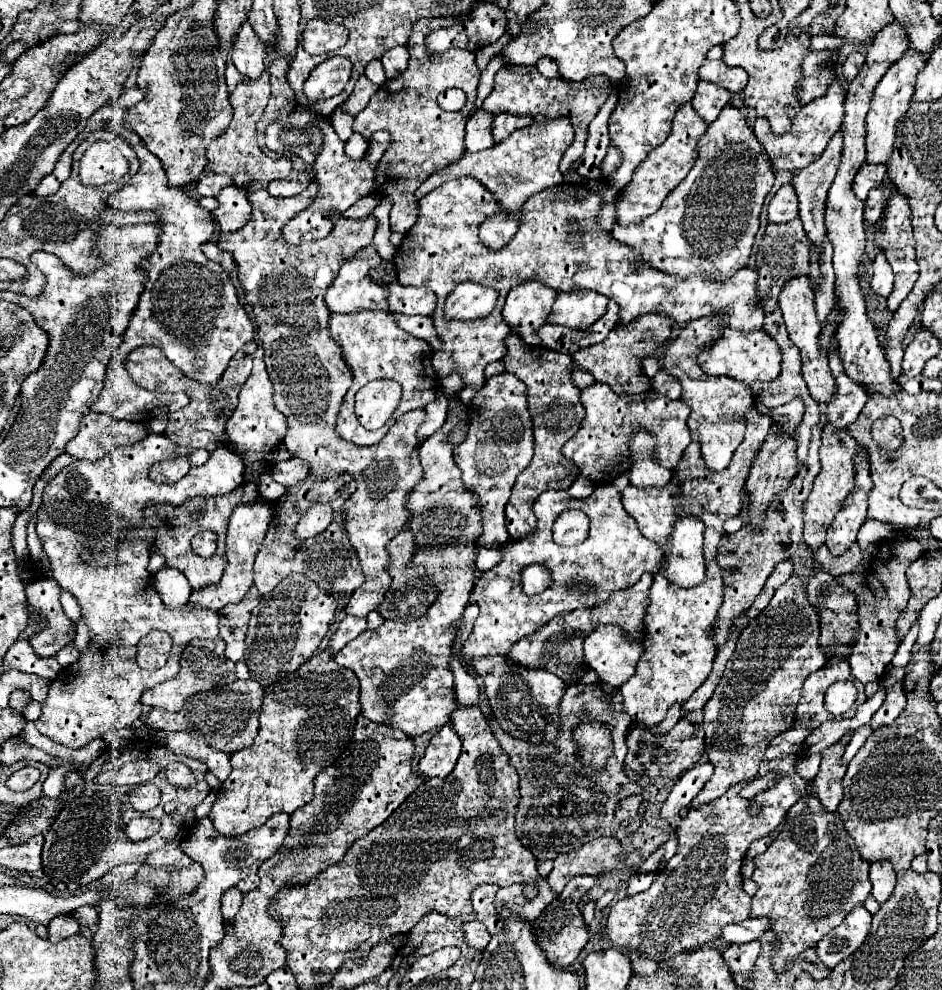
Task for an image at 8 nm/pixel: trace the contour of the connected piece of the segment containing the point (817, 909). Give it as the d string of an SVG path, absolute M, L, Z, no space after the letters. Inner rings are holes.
M810 784L804 796L788 810L780 834L768 846L768 850L754 858L754 876L752 880L760 886L758 894L752 898L752 916L770 916L774 920L774 932L778 934L778 952L774 952L774 968L778 972L790 964L798 952L818 944L826 932L836 928L854 904L862 904L870 894L870 880L868 880L868 862L856 850L854 840L844 830L844 822L836 812L826 812L826 808L816 798L816 788Z

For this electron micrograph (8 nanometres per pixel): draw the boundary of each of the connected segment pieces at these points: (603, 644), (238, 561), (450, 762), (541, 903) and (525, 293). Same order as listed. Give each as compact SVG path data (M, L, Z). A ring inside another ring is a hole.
M598 626L584 642L586 664L610 686L622 686L634 676L642 652L640 640L628 642L626 634L614 626Z
M260 502L260 504L246 504L246 506L242 504L242 506L238 506L232 512L230 524L228 524L228 538L226 538L228 564L224 568L224 574L222 574L218 586L204 586L198 592L198 604L202 608L208 608L208 610L218 612L226 604L236 604L236 602L240 602L244 598L244 594L252 586L252 576L254 576L252 564L254 564L254 558L256 558L262 542L264 542L264 536L268 532L270 520L272 520L272 510L264 502Z
M450 724L442 726L440 732L430 740L420 764L418 764L418 772L422 776L436 776L436 778L446 778L460 756L462 750L462 740L460 736L454 732L454 728Z
M540 878L540 886L538 888L538 898L526 898L524 896L524 886L522 884L512 884L512 886L504 886L498 890L496 894L496 908L500 912L502 918L520 918L520 920L526 920L526 922L532 922L540 916L540 912L558 896L550 886L548 886L548 880L546 878Z
M526 282L518 284L510 290L502 318L510 328L518 328L518 336L528 346L538 346L540 338L536 336L536 330L546 324L548 314L552 312L552 304L556 300L554 290L546 290L544 284L538 282Z

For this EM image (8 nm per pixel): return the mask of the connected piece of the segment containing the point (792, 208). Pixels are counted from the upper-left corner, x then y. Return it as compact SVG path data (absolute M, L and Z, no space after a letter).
M784 184L768 206L768 220L790 222L794 218L798 218L798 198L792 184Z

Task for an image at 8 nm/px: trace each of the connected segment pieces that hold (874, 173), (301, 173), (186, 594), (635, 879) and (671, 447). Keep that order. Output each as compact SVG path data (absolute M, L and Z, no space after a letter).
M878 164L878 166L860 166L856 178L854 178L854 184L852 189L855 195L862 201L866 200L867 195L874 186L882 184L884 180L884 174L886 174L886 166Z
M296 156L296 158L290 158L294 168L290 172L290 176L282 178L282 180L274 180L268 184L268 192L270 196L282 196L282 198L288 198L288 196L298 196L302 190L306 190L310 186L310 176L306 176L306 164L302 164L302 160Z
M160 568L154 576L154 588L160 594L166 608L184 606L192 594L192 588L182 572L174 568Z
M634 874L628 884L628 896L648 890L654 880L656 880L656 874Z
M592 384L590 388L582 390L580 396L586 416L582 428L574 438L570 438L562 454L570 458L578 468L580 474L590 478L594 484L610 484L614 478L624 474L632 460L630 460L630 444L628 438L636 430L654 432L656 446L654 446L654 462L662 464L668 470L674 470L678 460L682 458L684 448L690 444L690 430L686 426L690 408L682 400L670 400L654 390L634 394L634 396L616 396L608 384Z

